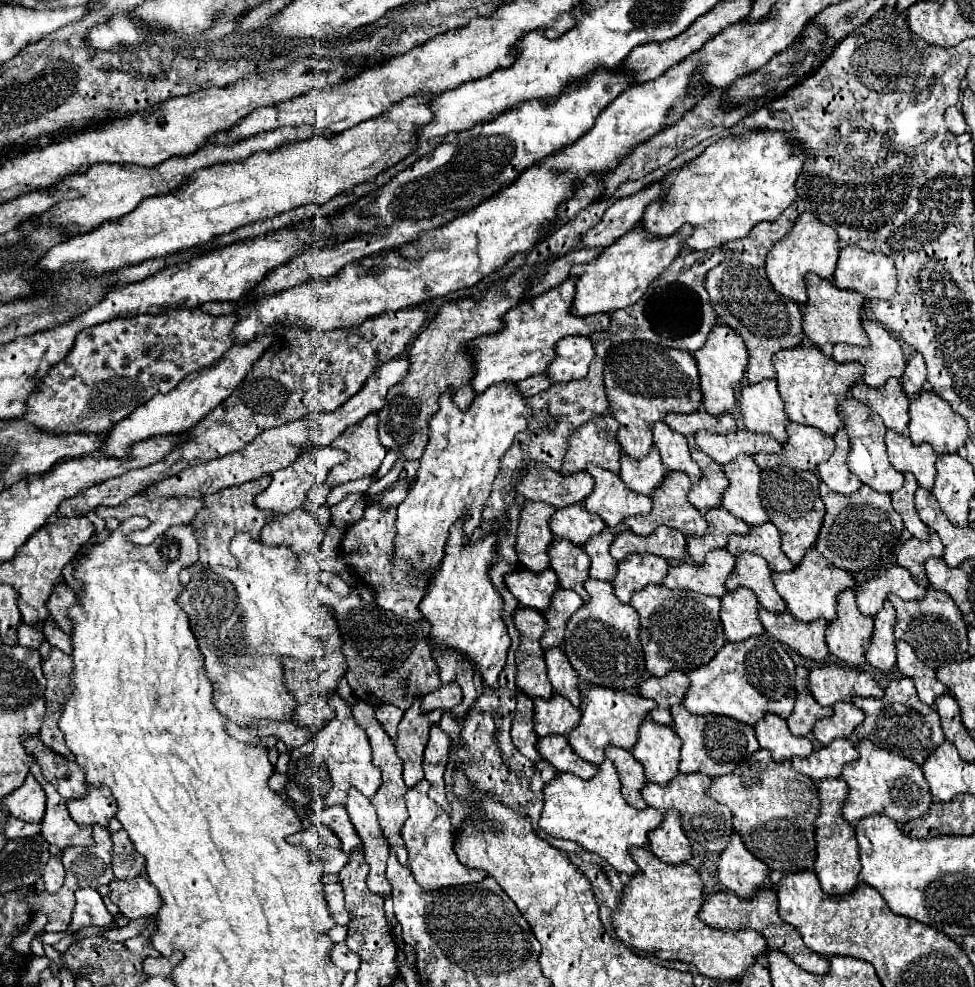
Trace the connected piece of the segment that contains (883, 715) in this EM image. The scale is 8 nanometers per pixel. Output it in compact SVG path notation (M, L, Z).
M900 678L888 682L884 696L878 698L854 698L854 704L866 714L864 722L854 730L854 734L862 740L870 740L882 750L900 754L918 766L924 766L926 758L938 750L938 746L946 740L940 728L940 718L938 712L924 702L920 702L916 690L914 690L914 680L912 678Z

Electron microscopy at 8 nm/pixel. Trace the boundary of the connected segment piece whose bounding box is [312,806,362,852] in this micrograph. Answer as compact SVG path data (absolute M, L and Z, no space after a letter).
M332 806L332 808L324 808L320 812L314 812L312 822L326 824L340 838L344 852L350 852L352 848L360 848L362 846L354 826L348 820L348 814L346 814L344 806Z

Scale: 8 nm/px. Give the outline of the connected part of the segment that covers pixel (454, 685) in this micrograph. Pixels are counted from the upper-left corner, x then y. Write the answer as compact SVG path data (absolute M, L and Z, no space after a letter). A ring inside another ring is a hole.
M450 682L450 684L442 684L440 688L428 692L424 698L422 698L422 712L428 712L428 710L446 710L446 708L452 708L456 704L462 702L462 688L458 682Z

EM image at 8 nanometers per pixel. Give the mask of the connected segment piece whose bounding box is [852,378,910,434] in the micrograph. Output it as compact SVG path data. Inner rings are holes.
M890 378L890 382L886 382L882 392L870 390L864 382L856 382L856 386L852 386L852 396L858 402L866 404L876 414L880 414L888 430L894 430L898 434L906 432L908 420L910 420L910 414L908 414L910 400L906 398L896 378Z

